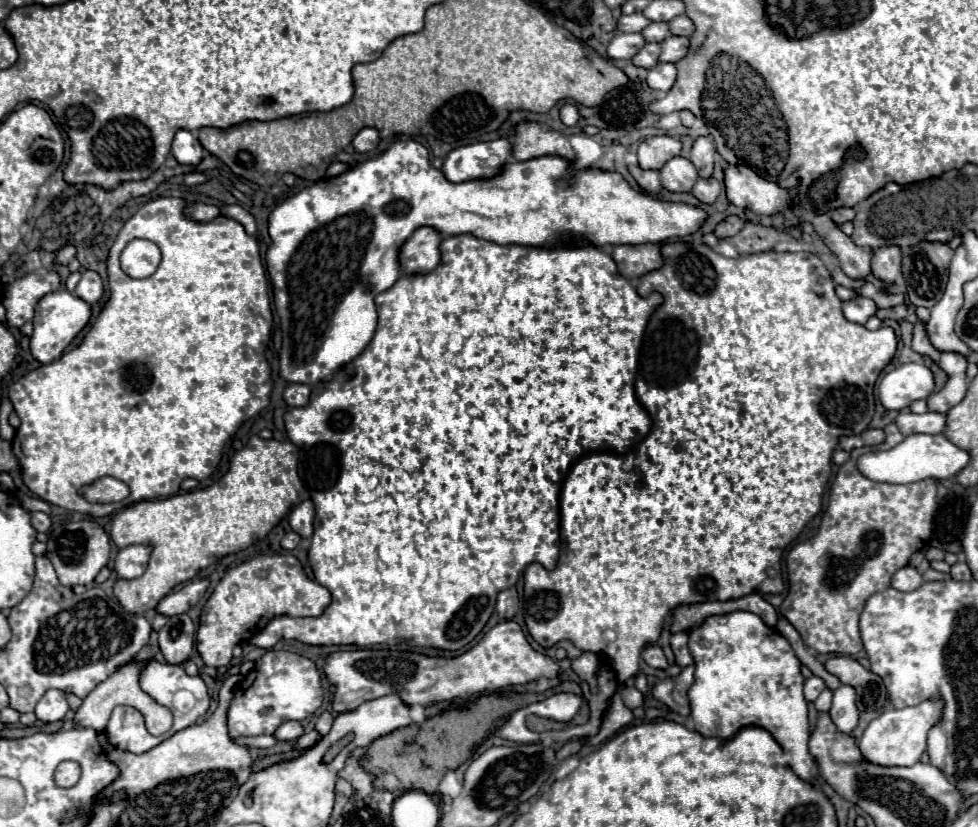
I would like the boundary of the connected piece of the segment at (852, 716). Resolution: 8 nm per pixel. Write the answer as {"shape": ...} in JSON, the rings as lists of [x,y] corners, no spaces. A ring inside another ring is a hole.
{"shape":[[[840,685],[834,691],[834,701],[830,709],[832,721],[836,723],[838,731],[852,733],[858,725],[858,707],[856,707],[856,691],[850,685]]]}

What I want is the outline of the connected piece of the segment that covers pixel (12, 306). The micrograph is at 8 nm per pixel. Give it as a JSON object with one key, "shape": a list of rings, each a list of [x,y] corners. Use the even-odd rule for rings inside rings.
{"shape":[[[30,273],[8,283],[2,299],[6,307],[6,323],[10,327],[22,327],[32,321],[36,303],[58,287],[60,279],[56,273]]]}

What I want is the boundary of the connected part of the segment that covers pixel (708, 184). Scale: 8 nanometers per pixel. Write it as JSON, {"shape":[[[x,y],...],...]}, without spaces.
{"shape":[[[714,177],[698,179],[698,181],[694,183],[694,187],[692,187],[692,195],[694,195],[700,203],[704,203],[704,205],[712,205],[712,203],[718,199],[720,191],[722,191],[722,185],[720,185]]]}

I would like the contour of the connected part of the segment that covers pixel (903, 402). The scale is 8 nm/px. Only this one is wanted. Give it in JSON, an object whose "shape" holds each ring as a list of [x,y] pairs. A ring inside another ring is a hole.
{"shape":[[[904,363],[888,371],[880,385],[878,395],[886,409],[902,411],[916,399],[926,399],[934,391],[932,371],[922,363]]]}

